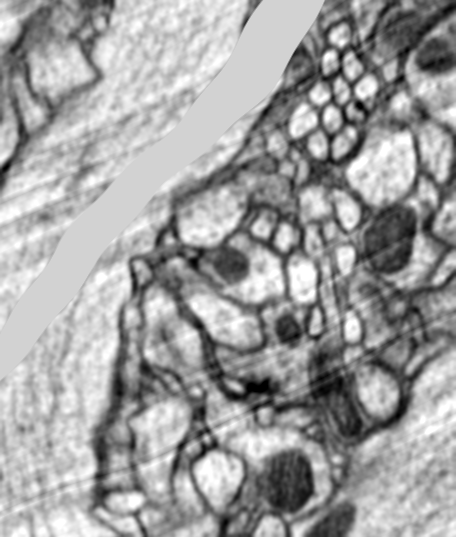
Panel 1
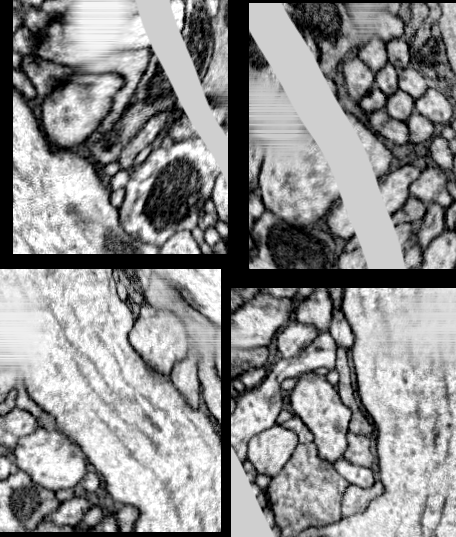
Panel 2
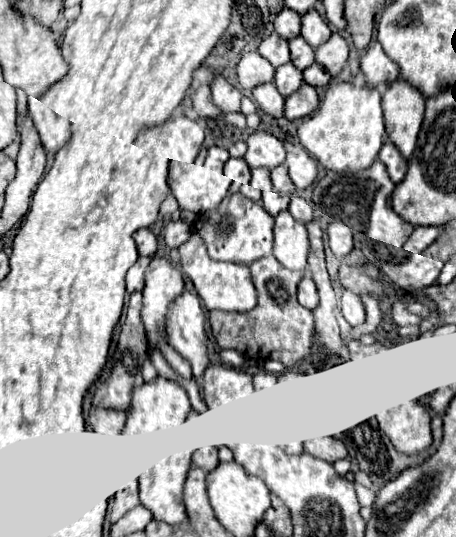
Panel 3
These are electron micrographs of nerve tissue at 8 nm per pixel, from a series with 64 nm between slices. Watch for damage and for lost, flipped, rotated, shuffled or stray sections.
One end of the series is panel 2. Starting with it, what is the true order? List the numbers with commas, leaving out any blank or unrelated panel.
2, 1, 3

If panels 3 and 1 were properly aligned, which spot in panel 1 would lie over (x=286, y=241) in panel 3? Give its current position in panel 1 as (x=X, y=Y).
(x=298, y=276)

